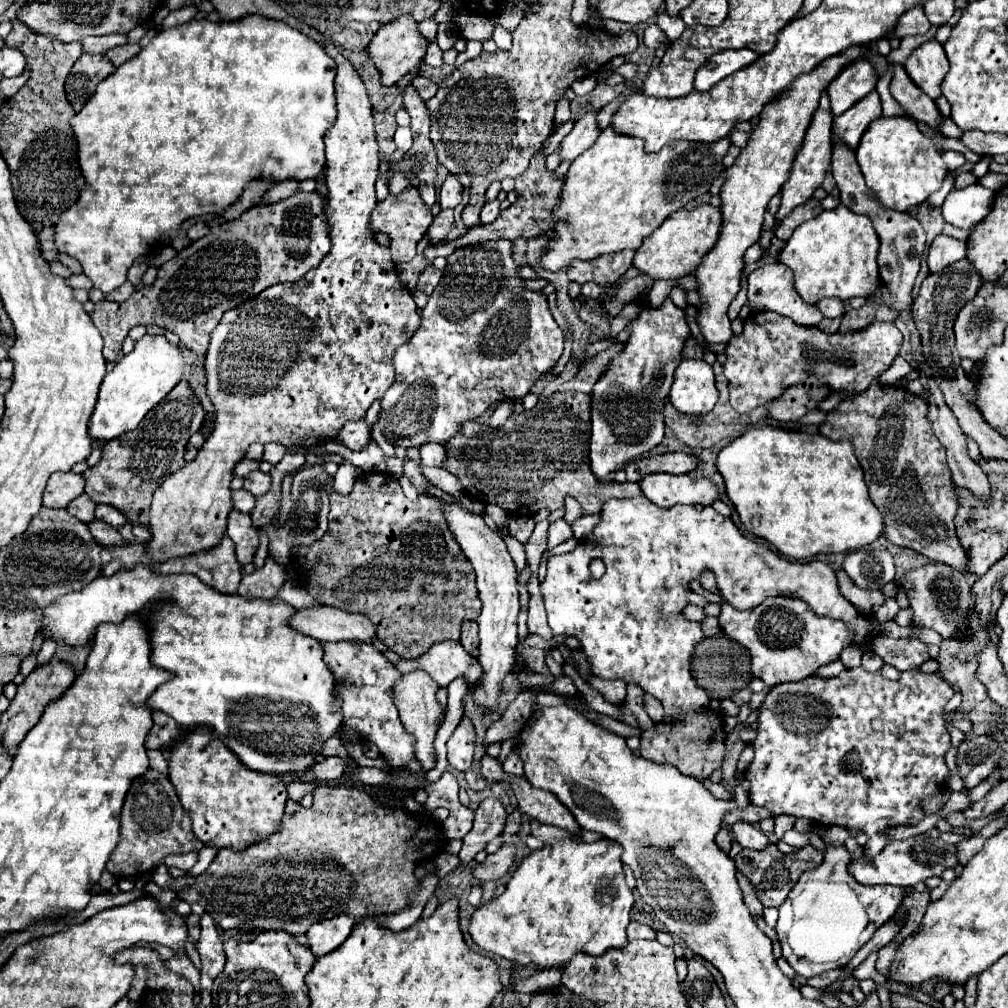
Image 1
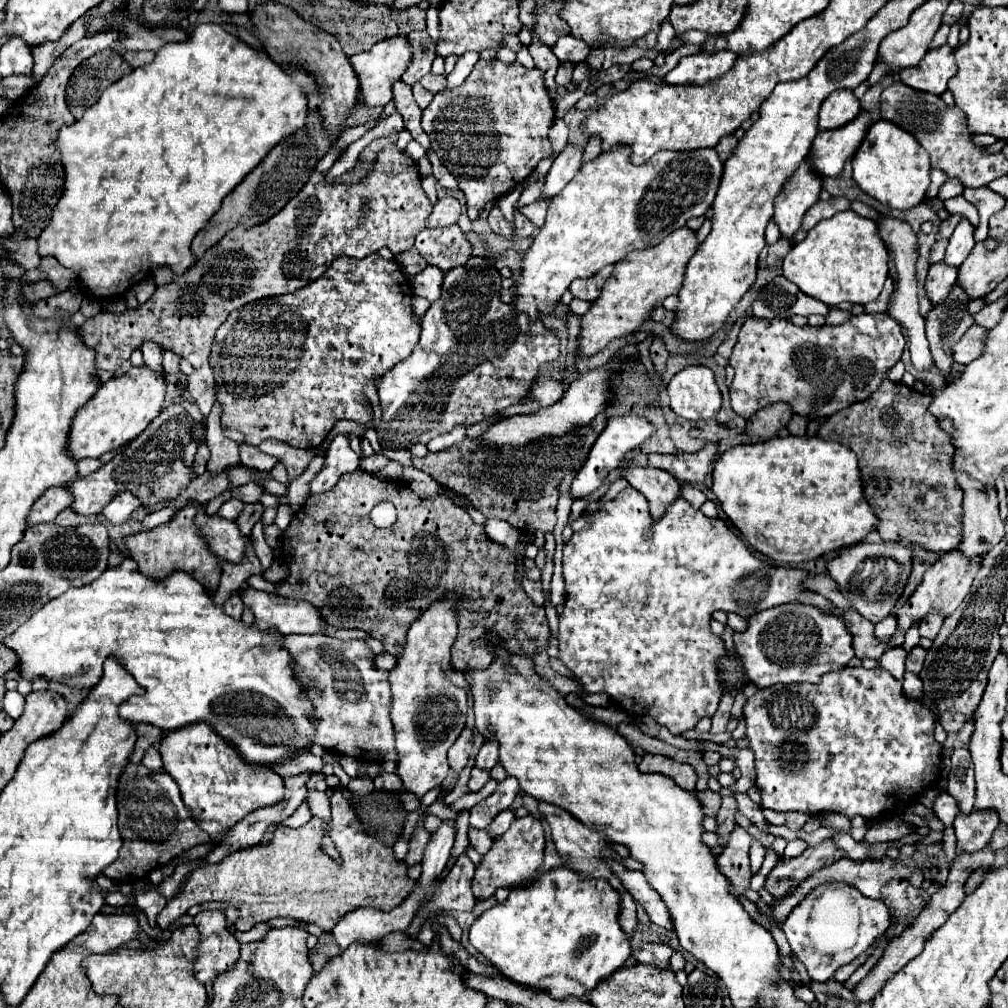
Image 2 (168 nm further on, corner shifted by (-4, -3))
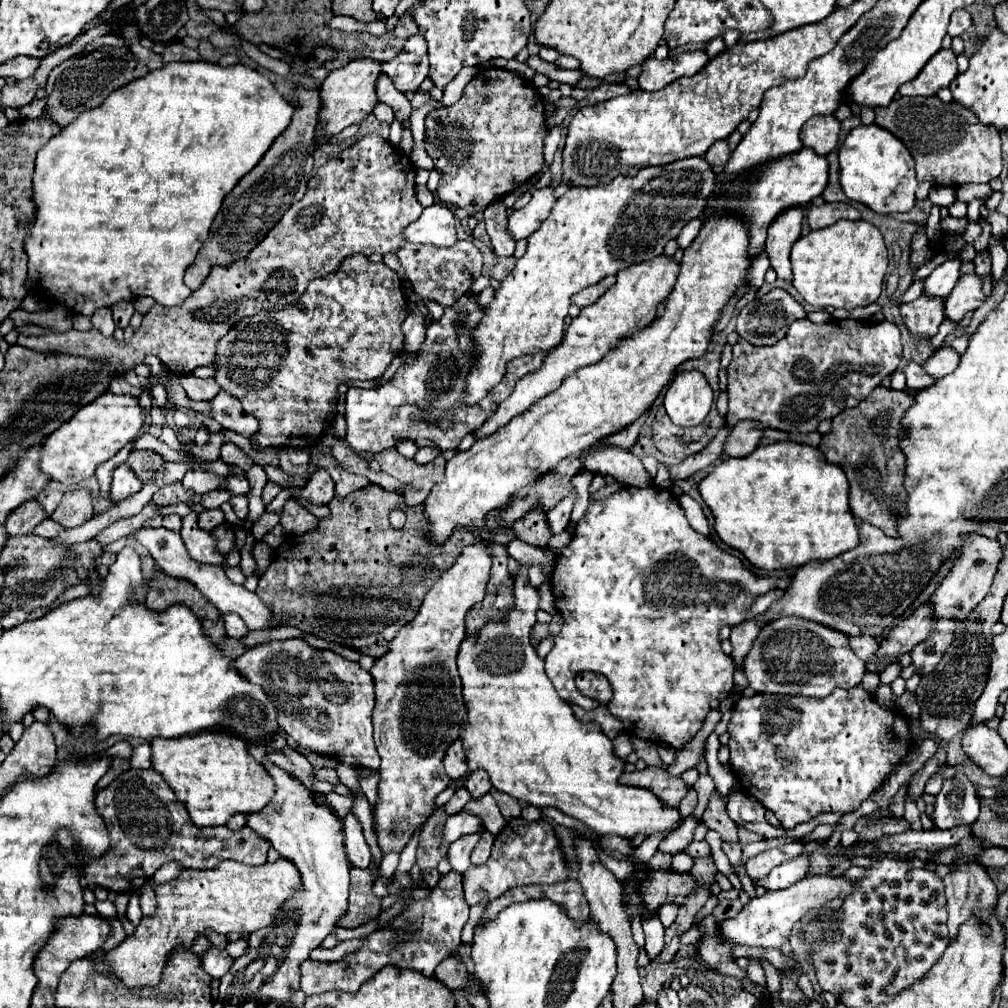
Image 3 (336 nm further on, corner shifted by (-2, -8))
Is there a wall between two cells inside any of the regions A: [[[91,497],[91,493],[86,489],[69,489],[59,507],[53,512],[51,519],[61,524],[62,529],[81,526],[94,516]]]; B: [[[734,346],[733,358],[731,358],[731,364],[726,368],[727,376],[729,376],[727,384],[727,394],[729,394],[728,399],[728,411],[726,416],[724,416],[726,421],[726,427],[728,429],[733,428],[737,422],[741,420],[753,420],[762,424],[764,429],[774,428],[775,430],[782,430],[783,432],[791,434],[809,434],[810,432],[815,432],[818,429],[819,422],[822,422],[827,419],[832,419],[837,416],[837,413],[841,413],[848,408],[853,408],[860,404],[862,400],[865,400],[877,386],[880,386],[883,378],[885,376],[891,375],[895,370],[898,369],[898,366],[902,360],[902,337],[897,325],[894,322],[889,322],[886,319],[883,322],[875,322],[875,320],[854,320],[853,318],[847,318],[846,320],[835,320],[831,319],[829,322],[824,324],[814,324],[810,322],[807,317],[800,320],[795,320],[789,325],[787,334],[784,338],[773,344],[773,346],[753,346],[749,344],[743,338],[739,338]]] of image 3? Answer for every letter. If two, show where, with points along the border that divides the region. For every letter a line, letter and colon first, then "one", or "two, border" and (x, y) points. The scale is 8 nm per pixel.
A: one
B: one

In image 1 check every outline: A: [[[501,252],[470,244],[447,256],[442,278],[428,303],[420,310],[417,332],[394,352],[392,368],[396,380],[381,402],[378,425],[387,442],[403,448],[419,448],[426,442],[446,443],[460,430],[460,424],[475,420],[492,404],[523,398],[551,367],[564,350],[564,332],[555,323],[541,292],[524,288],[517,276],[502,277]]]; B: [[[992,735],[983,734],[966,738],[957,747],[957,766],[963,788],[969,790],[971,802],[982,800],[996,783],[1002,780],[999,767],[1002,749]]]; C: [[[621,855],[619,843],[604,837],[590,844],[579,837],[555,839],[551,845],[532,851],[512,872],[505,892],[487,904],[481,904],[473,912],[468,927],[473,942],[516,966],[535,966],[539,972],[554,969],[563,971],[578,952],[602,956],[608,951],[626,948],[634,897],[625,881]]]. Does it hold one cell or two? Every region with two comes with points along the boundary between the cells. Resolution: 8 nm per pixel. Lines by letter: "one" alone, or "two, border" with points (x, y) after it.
A: one
B: two, border (998, 767), (983, 779), (969, 790)
C: one

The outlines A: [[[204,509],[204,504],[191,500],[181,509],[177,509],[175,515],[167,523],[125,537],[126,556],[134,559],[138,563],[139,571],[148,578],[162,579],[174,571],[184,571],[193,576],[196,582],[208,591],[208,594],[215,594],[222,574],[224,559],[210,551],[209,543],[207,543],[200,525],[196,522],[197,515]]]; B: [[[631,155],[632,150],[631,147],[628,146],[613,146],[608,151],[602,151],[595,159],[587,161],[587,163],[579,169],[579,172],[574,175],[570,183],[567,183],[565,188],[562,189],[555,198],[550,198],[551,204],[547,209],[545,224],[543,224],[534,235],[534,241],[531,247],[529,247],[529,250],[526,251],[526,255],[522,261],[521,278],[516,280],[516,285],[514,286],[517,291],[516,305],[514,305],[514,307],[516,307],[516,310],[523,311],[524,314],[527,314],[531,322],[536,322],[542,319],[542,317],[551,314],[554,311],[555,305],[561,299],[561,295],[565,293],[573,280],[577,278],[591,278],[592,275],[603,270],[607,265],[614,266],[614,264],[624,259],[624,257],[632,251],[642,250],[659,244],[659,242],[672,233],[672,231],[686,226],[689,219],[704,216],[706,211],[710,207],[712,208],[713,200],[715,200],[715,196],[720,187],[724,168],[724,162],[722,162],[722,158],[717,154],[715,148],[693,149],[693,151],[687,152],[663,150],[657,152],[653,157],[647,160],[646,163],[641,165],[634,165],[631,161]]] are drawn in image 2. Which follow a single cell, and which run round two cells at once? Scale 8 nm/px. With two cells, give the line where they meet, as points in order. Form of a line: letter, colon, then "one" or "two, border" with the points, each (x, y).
A: one
B: one

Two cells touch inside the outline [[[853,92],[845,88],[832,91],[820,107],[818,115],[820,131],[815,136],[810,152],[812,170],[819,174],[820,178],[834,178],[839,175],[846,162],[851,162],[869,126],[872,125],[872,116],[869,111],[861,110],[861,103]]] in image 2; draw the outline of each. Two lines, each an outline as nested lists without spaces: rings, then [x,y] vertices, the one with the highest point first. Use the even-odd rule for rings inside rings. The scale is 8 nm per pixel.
[[[842,89],[832,91],[823,100],[818,115],[819,130],[838,129],[858,117],[861,103],[853,90]]]
[[[862,111],[853,121],[838,129],[820,130],[811,146],[812,170],[820,178],[834,178],[851,162],[873,118]]]

